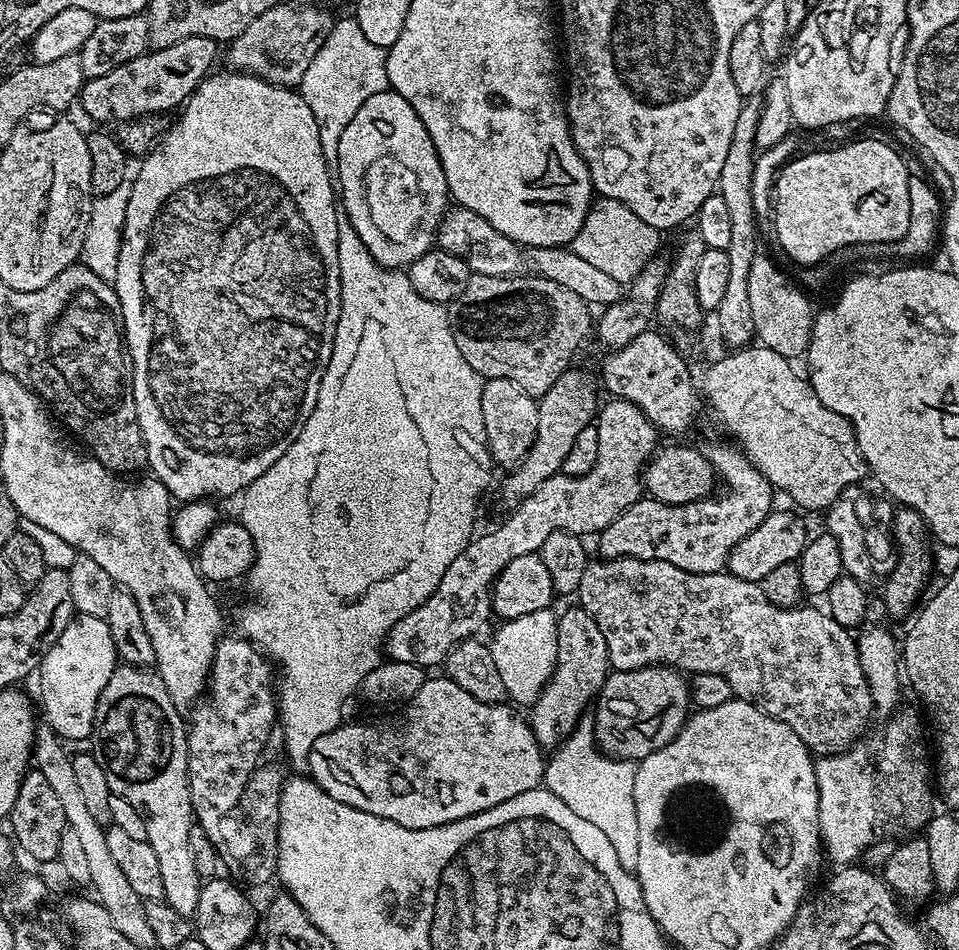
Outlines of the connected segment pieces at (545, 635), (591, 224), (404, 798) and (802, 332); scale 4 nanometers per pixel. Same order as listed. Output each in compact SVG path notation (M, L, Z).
M552 608L534 610L531 614L522 614L522 618L503 621L501 628L490 639L495 665L498 666L503 685L506 686L507 699L513 705L535 704L544 684L552 677L558 654L557 619L557 613Z
M597 199L589 208L582 222L582 230L572 239L570 249L595 269L602 270L627 286L632 279L657 255L661 233L654 226L646 226L630 206L622 206L617 200Z
M428 678L397 716L373 724L344 722L330 734L322 734L314 742L314 750L310 750L308 772L330 798L366 810L366 814L398 822L398 826L429 828L449 824L541 787L545 753L534 738L531 723L511 710L507 703L483 704L450 679Z
M757 254L750 262L750 276L746 281L750 294L750 318L754 318L755 339L763 347L774 350L774 354L782 354L790 361L807 353L814 319L814 307L812 308L807 296L809 293L793 280L770 257Z

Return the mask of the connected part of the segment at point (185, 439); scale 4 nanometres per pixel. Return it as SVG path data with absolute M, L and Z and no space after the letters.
M229 71L228 76L216 75L209 75L200 81L196 91L188 97L183 105L182 113L184 112L184 117L173 128L171 125L170 130L165 131L159 143L143 157L142 163L144 165L141 166L136 180L134 176L131 181L130 206L126 206L124 237L118 254L118 274L114 281L118 312L122 317L122 335L126 341L127 355L130 357L130 383L134 394L134 402L136 403L138 422L142 430L142 438L148 451L147 467L152 468L151 475L163 482L168 493L180 502L204 502L209 498L216 498L212 496L232 496L235 492L236 495L243 493L244 489L250 486L250 482L254 482L254 478L266 474L266 470L270 470L270 466L274 466L274 462L278 462L278 458L282 458L282 454L286 454L286 450L290 450L294 438L298 438L302 426L306 426L306 418L310 418L310 414L314 410L314 402L318 398L318 386L322 382L322 374L330 362L338 315L338 281L336 278L338 192L334 187L333 177L330 175L329 157L328 160L324 157L324 148L320 145L322 131L320 123L316 121L314 110L310 110L310 106L301 98L299 91L290 88L279 88L277 84L268 84L264 80L259 80L256 76L245 76L234 71Z

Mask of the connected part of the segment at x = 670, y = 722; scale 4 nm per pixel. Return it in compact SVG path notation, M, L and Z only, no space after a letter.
M663 666L609 671L594 701L596 743L601 752L617 760L639 762L654 754L654 750L662 750L684 729L689 718L693 707L689 681L685 673Z

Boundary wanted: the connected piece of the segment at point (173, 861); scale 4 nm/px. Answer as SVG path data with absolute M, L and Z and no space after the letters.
M118 666L98 698L90 751L106 774L113 796L126 798L146 822L146 840L158 857L164 900L178 914L195 917L202 881L190 855L194 813L188 785L188 733L181 709L174 706L155 671Z

